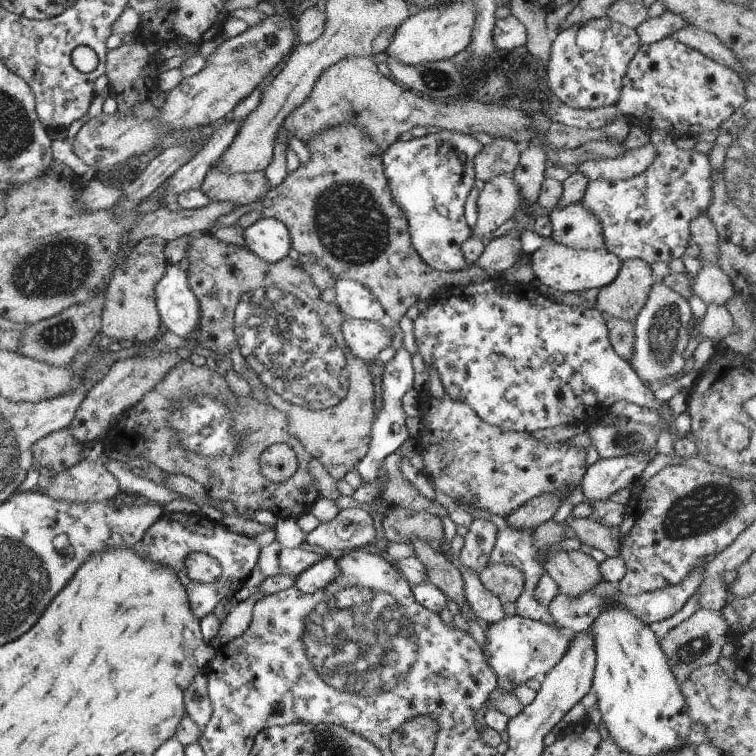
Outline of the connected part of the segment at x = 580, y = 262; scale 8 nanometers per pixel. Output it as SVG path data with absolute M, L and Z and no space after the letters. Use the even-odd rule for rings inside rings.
M552 240L545 242L531 254L528 254L528 257L528 267L538 282L547 288L562 293L589 290L591 288L600 289L615 278L622 261L605 248L577 250L554 243Z

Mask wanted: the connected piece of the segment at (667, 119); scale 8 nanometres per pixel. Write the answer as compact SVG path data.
M665 37L639 46L627 65L615 106L623 116L635 118L646 132L653 128L662 129L675 138L717 129L745 99L745 83L734 70Z

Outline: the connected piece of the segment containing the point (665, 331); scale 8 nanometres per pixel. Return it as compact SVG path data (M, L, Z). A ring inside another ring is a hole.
M656 278L651 286L643 308L637 313L633 324L633 352L629 364L635 374L645 384L660 384L658 382L669 376L676 375L683 370L685 362L682 353L691 335L689 303L683 300L677 292L667 288L660 278Z

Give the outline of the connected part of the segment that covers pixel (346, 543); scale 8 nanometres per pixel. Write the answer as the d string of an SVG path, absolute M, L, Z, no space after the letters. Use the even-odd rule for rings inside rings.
M355 507L341 509L333 520L319 523L313 532L309 532L309 534L304 536L304 541L309 546L317 546L317 548L325 550L328 554L333 554L335 550L346 552L357 548L361 549L361 546L373 544L378 537L380 537L380 534L377 528L376 517L361 508Z

